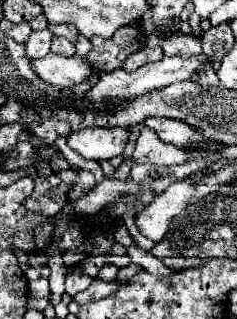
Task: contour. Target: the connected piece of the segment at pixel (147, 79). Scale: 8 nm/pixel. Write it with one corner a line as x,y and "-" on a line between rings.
199,54
199,56
163,56
159,62
151,62
151,64
145,64
141,68
137,68
135,72
125,72
123,68
115,70
115,72
107,72
99,78
99,82
91,88
89,92
89,98
91,100
121,100
121,98
133,98
133,96
139,96
143,92
149,92
149,90
157,90
157,88
165,88
173,82
183,82
183,80
189,80
191,76
199,74
203,70
203,66
211,62
209,56
205,54

